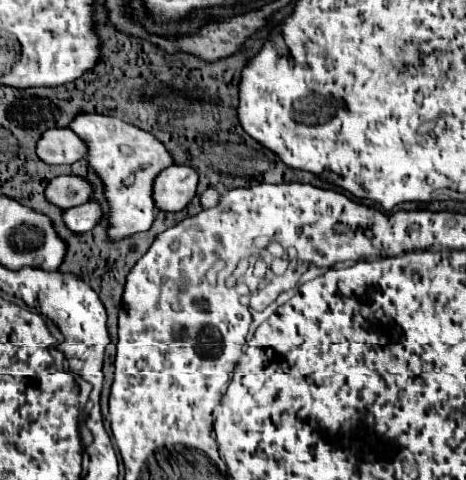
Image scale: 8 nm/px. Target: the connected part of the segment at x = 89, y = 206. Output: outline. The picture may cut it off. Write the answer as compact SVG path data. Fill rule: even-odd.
M87 201L83 205L67 209L63 217L65 217L65 225L71 231L85 233L101 223L101 219L105 217L105 209L97 201Z

